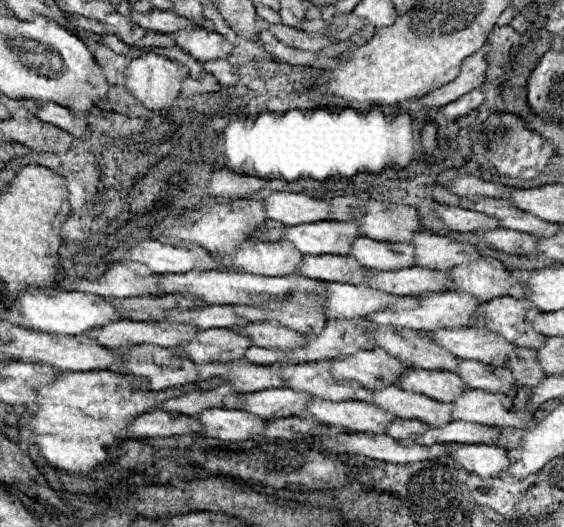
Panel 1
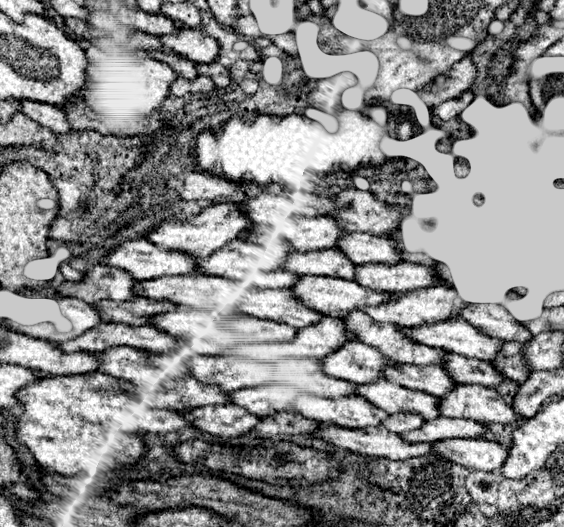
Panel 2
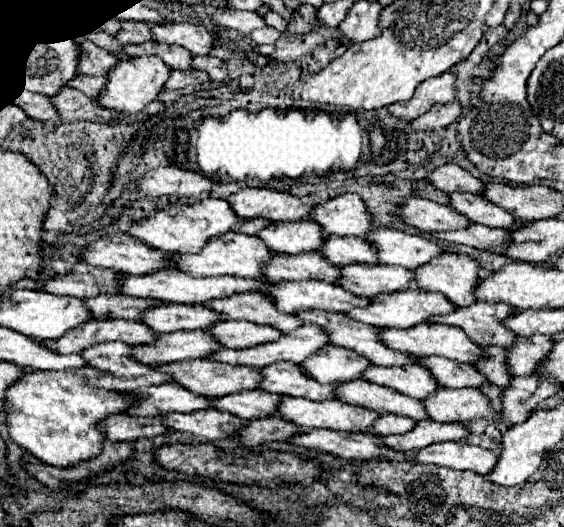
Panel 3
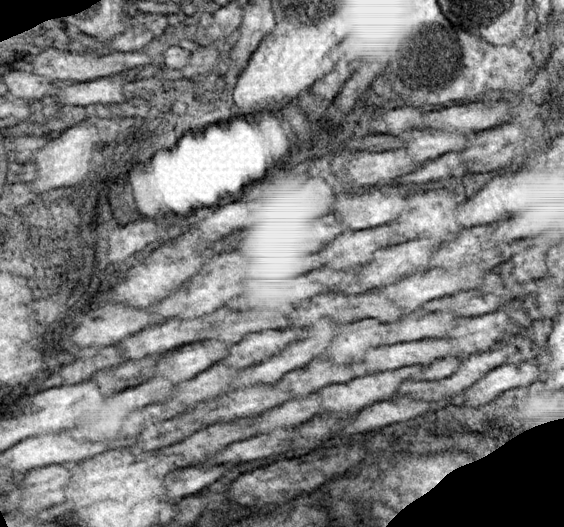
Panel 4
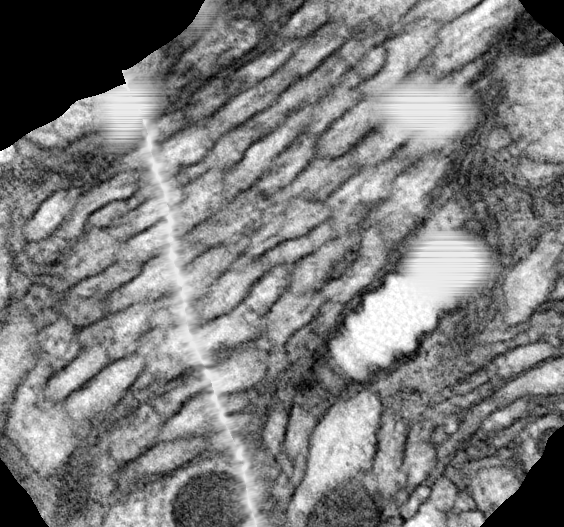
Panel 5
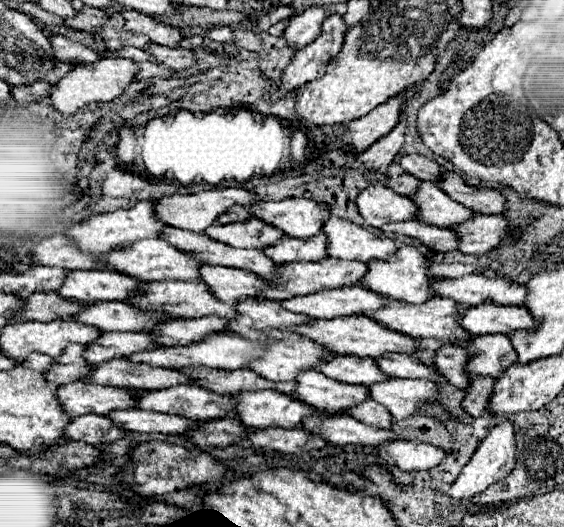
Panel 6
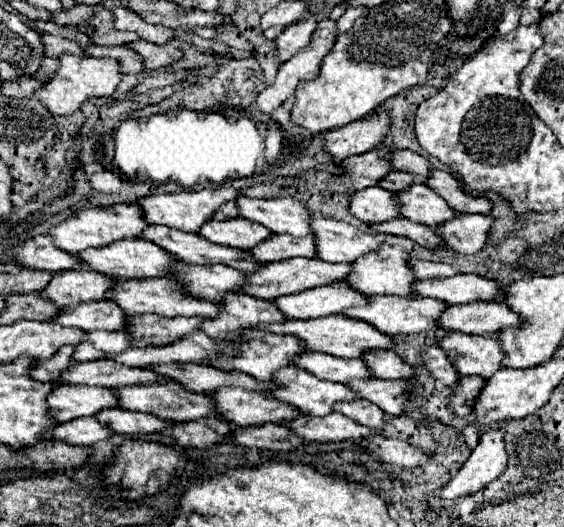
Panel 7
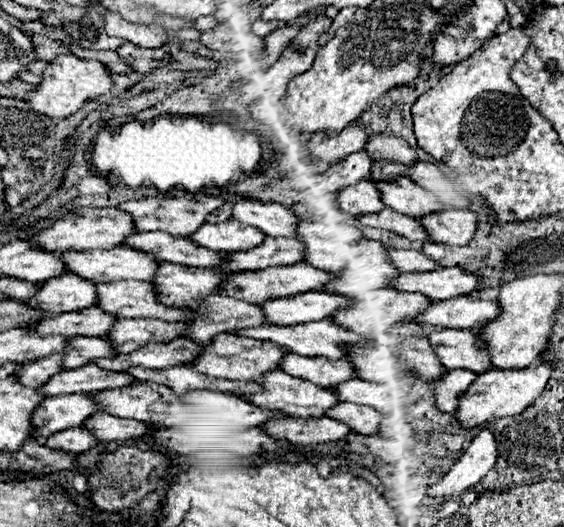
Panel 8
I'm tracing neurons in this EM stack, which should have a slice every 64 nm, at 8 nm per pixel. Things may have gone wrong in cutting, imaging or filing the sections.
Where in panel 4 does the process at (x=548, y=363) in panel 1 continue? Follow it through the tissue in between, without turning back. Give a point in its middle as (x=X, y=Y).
(x=527, y=257)

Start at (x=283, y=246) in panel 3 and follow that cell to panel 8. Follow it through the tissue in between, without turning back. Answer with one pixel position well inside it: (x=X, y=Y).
(x=228, y=237)

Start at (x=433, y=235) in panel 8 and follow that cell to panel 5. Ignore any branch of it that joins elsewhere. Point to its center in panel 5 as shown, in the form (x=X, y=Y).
(x=137, y=432)

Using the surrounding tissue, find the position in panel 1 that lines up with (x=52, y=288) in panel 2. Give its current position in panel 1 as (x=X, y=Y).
(x=54, y=284)

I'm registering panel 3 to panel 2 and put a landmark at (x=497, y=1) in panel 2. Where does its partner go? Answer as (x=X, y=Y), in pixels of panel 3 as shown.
(x=495, y=5)

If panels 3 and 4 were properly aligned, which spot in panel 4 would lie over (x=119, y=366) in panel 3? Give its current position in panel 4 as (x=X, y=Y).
(x=171, y=421)

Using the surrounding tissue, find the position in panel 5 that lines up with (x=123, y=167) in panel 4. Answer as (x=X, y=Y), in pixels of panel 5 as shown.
(x=463, y=301)

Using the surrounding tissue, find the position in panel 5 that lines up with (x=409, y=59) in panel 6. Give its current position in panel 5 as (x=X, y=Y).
(x=319, y=497)

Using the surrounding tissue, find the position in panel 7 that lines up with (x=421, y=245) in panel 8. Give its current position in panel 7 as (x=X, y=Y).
(x=423, y=251)

